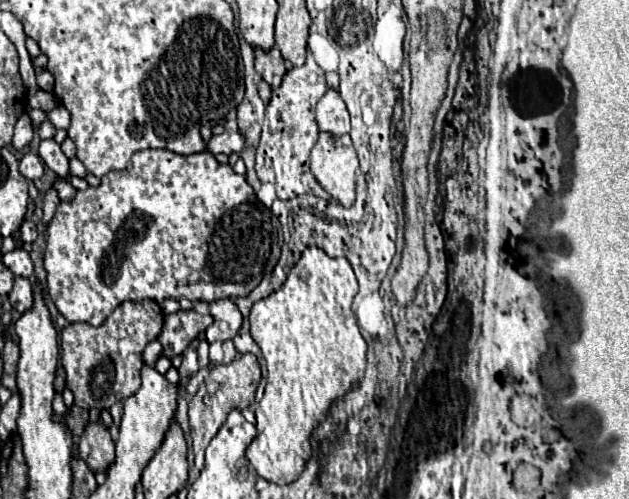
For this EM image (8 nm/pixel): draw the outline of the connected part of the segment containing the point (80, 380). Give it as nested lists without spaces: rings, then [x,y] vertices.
[[[124,301],[100,325],[70,323],[62,329],[62,367],[66,371],[66,385],[74,393],[74,403],[84,409],[110,409],[140,389],[142,351],[154,341],[164,325],[164,313],[156,301]]]

